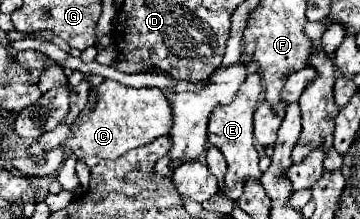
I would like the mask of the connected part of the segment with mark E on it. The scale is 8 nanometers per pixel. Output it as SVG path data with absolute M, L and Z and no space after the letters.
M251 74L243 86L239 88L239 94L235 96L235 102L227 104L227 106L219 106L219 110L215 110L215 114L211 114L209 118L209 130L207 130L207 140L211 146L219 148L227 160L227 174L225 174L225 196L231 200L237 200L243 190L245 190L245 182L257 180L261 178L261 170L257 166L259 162L259 154L255 150L255 142L253 142L253 112L257 108L257 100L261 94L261 78L259 74Z

